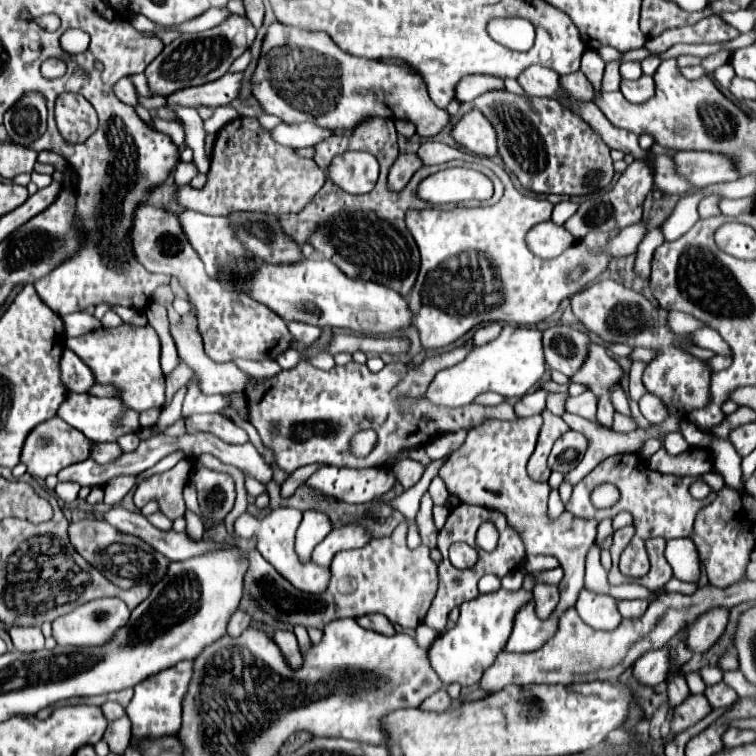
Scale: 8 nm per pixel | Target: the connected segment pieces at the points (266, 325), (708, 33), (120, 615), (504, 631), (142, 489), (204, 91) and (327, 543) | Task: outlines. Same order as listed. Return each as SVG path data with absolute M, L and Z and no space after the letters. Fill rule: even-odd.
M153 205L139 207L139 211L135 213L131 241L139 263L147 271L177 277L179 283L189 293L191 301L197 307L199 331L209 359L221 363L235 359L249 359L249 361L277 359L289 347L297 345L297 339L289 333L285 321L279 315L275 315L269 307L263 307L261 303L257 303L247 295L237 295L225 289L219 281L207 277L201 259L195 255L191 243L187 243L187 235L183 235L179 219L175 219L173 211Z
M709 15L703 21L695 25L687 25L681 29L669 29L667 33L649 39L645 47L651 53L661 53L673 47L675 43L717 43L717 41L729 41L735 39L739 31L735 31L731 25L725 25L719 21L717 15Z
M101 597L101 599L93 599L87 601L79 607L75 607L71 613L61 615L59 619L53 621L53 637L59 645L81 645L81 647L89 647L89 645L101 645L105 643L119 627L125 625L125 621L129 619L129 609L127 605L117 599L117 597Z
M499 589L489 595L479 595L473 601L461 605L461 617L453 629L441 633L435 643L429 647L429 663L433 671L439 675L443 685L459 683L461 687L469 687L479 683L481 675L491 667L497 653L505 647L509 633L513 629L513 617L521 605L531 599L531 593L525 589L505 591Z
M189 459L179 461L173 469L165 473L157 473L145 481L141 481L135 489L135 505L141 509L147 501L157 499L161 513L169 519L177 519L185 515L185 501L183 501L183 487L187 483L189 471L193 463Z
M227 73L217 81L199 85L199 87L187 87L183 91L175 91L169 95L167 103L169 105L185 105L185 107L197 107L197 105L207 105L207 107L225 107L233 99L239 97L243 83L243 73Z
M349 523L345 527L333 529L313 551L313 561L329 567L335 553L345 549L359 549L371 541L371 531L365 525Z

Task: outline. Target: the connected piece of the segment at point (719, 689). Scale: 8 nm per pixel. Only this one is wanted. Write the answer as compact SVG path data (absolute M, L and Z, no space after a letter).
M717 683L717 685L713 685L713 687L707 687L707 689L705 689L705 697L709 699L709 703L711 703L713 709L729 707L729 705L733 705L733 703L739 699L737 693L735 693L735 689L731 689L731 687L725 685L725 683Z

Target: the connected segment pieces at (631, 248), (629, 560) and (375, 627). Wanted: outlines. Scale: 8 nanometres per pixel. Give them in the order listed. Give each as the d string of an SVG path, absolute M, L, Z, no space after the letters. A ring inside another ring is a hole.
M635 223L629 225L625 229L619 231L619 235L607 245L607 251L613 257L623 257L623 255L633 255L637 251L637 245L641 243L641 239L645 237L645 225L643 223Z
M625 453L625 455L613 455L605 463L599 463L583 481L573 487L573 495L565 505L565 511L572 513L576 517L583 519L597 519L603 521L605 517L615 517L619 511L629 511L633 515L633 525L635 525L635 535L627 549L621 553L621 573L627 577L643 577L649 571L649 557L645 549L645 541L653 537L665 537L665 539L675 539L675 537L691 537L693 535L693 523L697 513L707 507L709 503L715 501L717 491L725 487L725 481L719 473L705 473L701 479L713 489L707 499L693 499L689 493L691 483L695 483L699 477L679 477L679 475L663 475L659 471L651 471L641 455L635 453ZM611 483L619 489L621 497L615 507L609 509L597 509L591 503L591 493L595 487Z
M363 615L363 617L357 617L357 623L359 623L363 629L371 629L371 631L375 631L375 633L395 635L395 629L393 629L393 625L385 619L385 615Z

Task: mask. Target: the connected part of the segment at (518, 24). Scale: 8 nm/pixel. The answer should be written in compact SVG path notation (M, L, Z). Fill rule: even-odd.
M491 19L487 33L493 41L513 51L529 51L535 41L535 27L526 19Z

